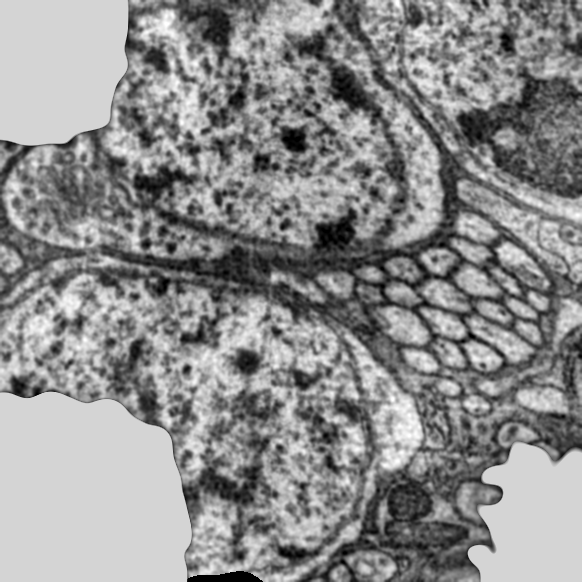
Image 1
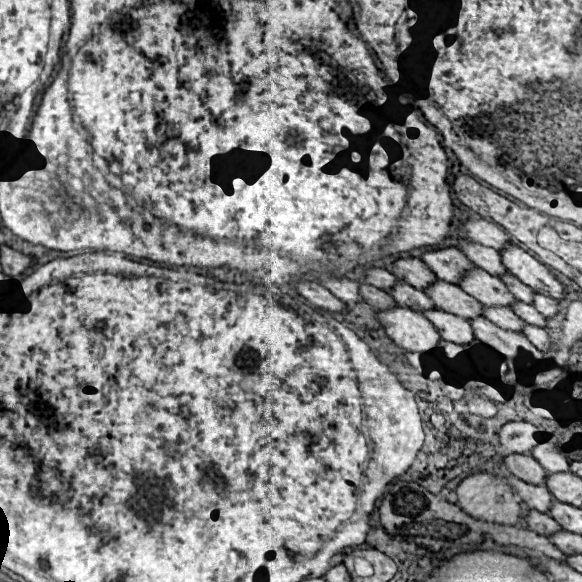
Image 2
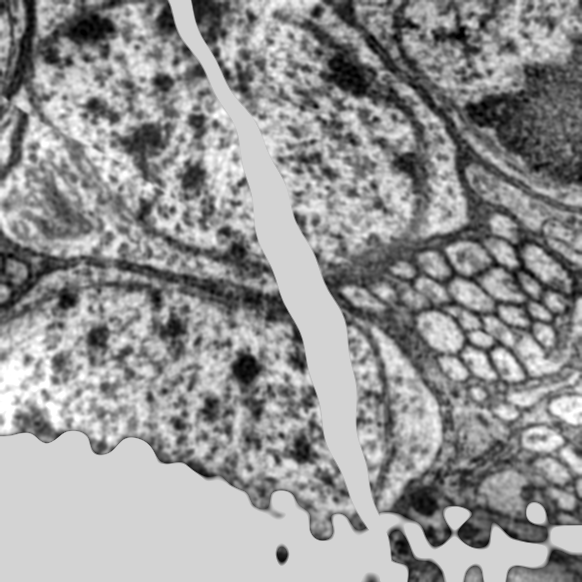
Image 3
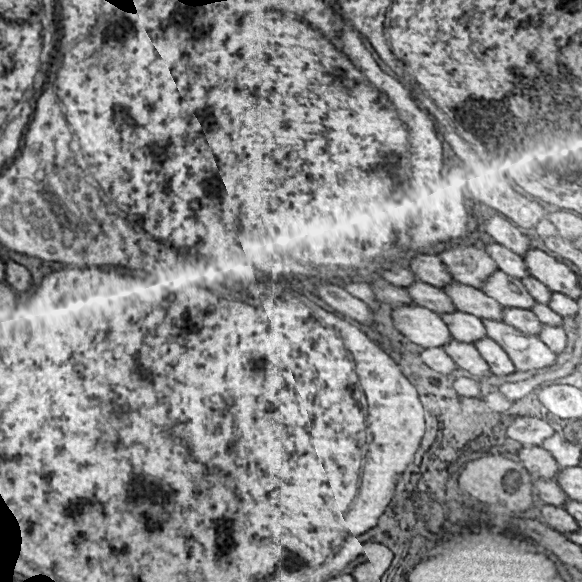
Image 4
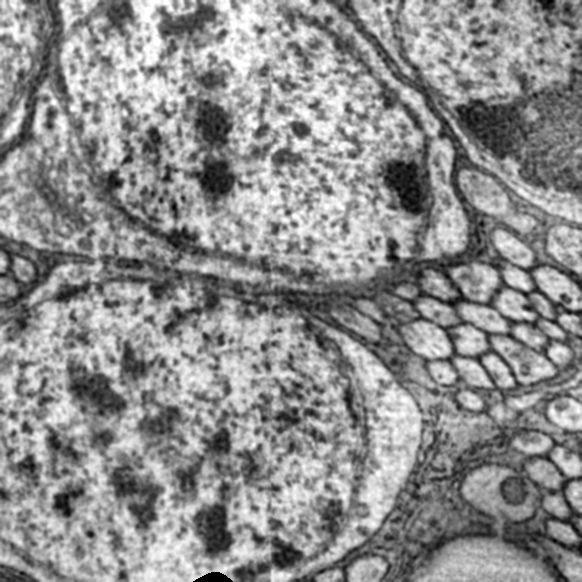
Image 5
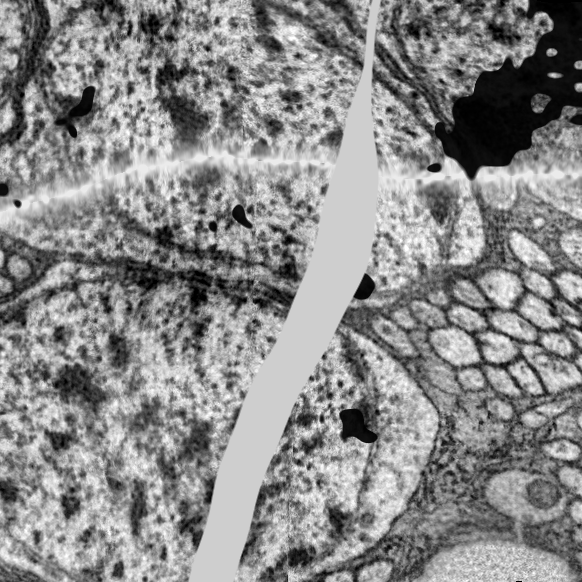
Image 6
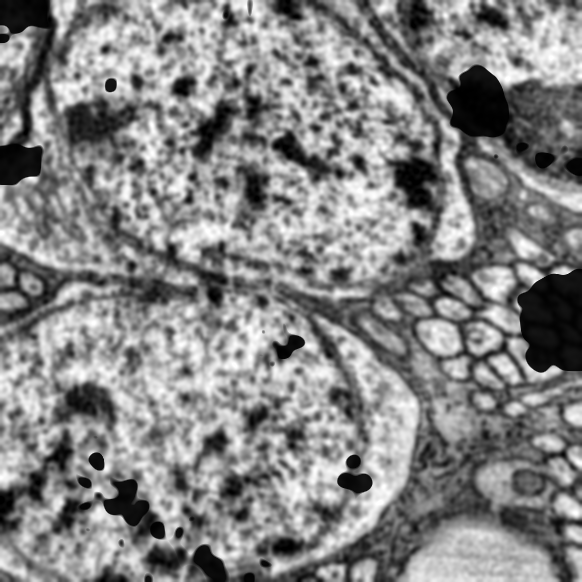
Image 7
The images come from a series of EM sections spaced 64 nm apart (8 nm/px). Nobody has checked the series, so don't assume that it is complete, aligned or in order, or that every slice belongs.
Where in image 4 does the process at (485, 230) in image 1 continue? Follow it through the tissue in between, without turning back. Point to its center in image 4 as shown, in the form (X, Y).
(505, 232)

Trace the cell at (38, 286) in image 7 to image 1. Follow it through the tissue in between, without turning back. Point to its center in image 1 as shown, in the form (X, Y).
(9, 260)

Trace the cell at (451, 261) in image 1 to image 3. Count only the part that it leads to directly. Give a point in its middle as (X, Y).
(467, 257)

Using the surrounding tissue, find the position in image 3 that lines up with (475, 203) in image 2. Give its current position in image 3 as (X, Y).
(484, 191)

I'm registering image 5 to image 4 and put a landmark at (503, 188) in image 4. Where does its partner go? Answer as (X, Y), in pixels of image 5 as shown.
(502, 200)

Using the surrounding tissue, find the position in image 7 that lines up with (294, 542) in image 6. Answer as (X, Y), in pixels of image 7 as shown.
(279, 531)

